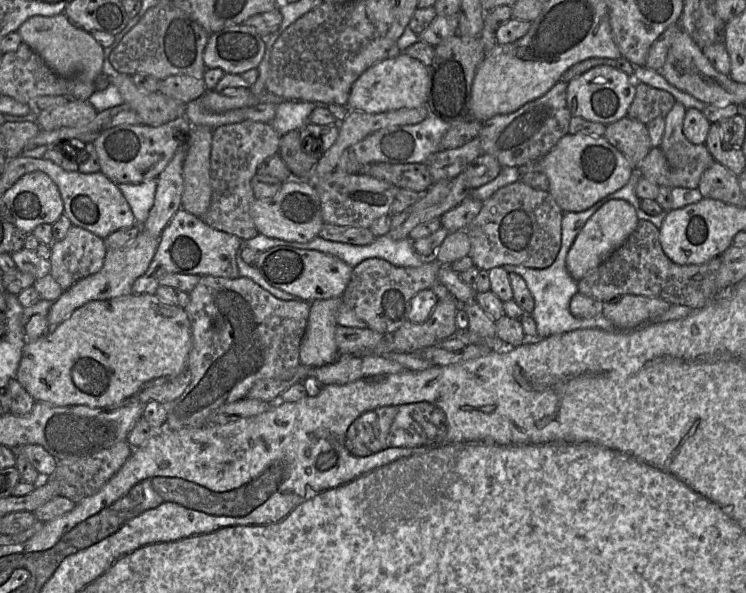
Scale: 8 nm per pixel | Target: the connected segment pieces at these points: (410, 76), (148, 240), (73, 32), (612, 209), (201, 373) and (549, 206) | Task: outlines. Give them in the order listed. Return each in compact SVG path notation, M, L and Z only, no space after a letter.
M395 52L365 70L352 86L347 106L369 114L399 109L416 109L426 105L429 93L429 68L421 61Z
M145 231L127 246L120 249L108 249L103 267L95 274L89 275L64 290L56 299L47 313L49 329L62 323L78 308L94 300L109 300L132 293L134 282L147 271L159 245L159 237L151 236Z
M64 13L54 16L33 16L27 19L17 31L22 42L30 46L49 68L62 77L94 81L102 73L104 47L90 32L72 23Z
M610 200L604 203L585 223L570 247L566 267L575 281L603 263L615 250L623 245L638 223L635 209L625 200Z
M203 276L190 292L190 301L185 307L192 328L192 349L188 360L191 380L177 399L166 404L165 429L175 431L210 424L210 416L218 408L246 398L256 382L277 377L297 367L310 315L310 303L280 300L249 278Z
M517 181L496 191L486 200L480 213L465 229L470 242L470 257L474 266L482 270L490 270L504 265L524 266L544 269L551 266L561 248L561 227L564 212L547 191L534 188Z

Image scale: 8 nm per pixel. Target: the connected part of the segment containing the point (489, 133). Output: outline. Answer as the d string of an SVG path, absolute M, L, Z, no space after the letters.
M559 81L544 96L517 111L496 115L483 122L478 136L483 154L494 156L502 167L539 162L569 132L572 115L567 104L567 84Z

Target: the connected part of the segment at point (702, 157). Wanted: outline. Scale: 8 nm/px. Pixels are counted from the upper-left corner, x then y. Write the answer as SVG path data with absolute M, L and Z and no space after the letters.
M676 102L665 116L665 130L660 144L673 187L696 189L703 173L715 162L704 144L695 145L682 132L686 108Z

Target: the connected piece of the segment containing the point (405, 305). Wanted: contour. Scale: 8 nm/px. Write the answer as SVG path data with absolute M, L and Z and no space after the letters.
M367 259L353 268L350 281L342 295L343 303L351 308L368 328L383 335L392 335L408 321L412 298L418 292L432 288L438 281L440 266L436 260L427 260L418 267L397 267L383 259Z

